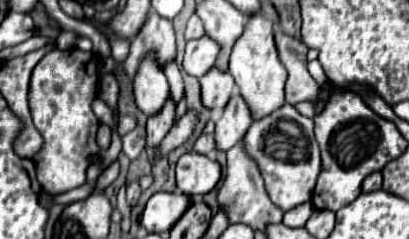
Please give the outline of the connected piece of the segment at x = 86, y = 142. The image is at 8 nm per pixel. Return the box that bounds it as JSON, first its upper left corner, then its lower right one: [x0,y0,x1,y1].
[29,49,100,195]

